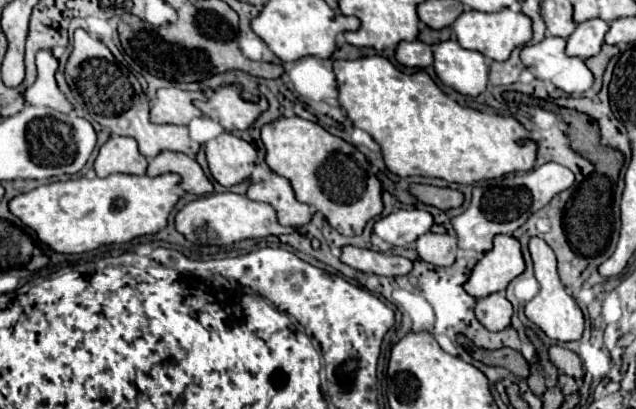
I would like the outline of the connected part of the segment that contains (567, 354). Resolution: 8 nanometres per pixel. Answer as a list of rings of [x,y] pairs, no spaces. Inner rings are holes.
[[[551,345],[549,347],[549,359],[559,371],[567,373],[569,377],[573,377],[577,381],[583,379],[583,367],[581,367],[581,359],[577,357],[577,353],[573,353],[565,347],[559,347],[559,345]]]

